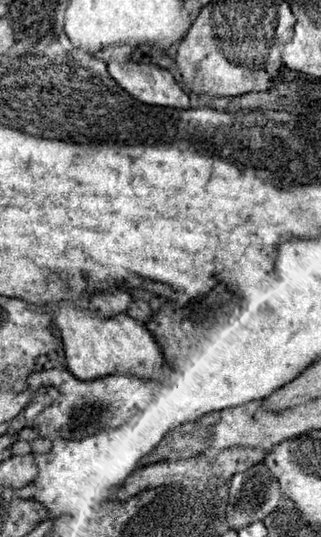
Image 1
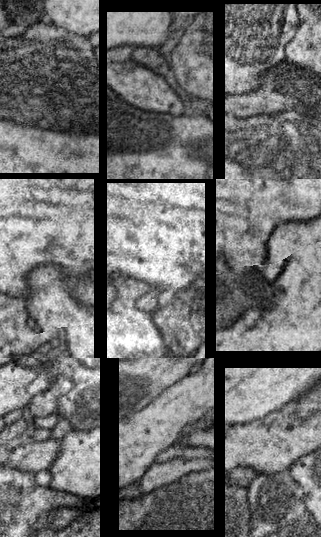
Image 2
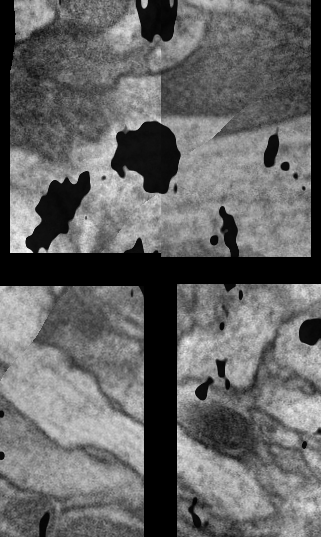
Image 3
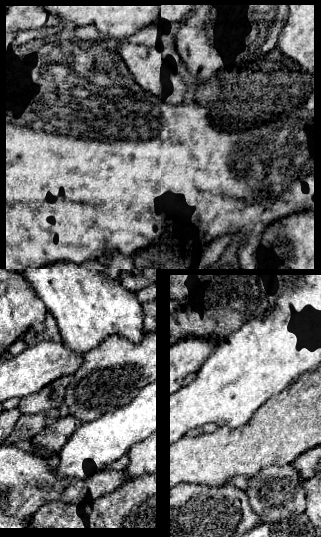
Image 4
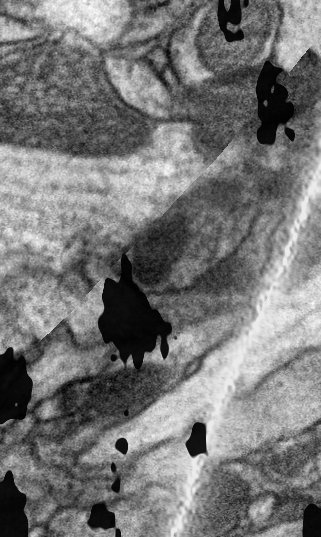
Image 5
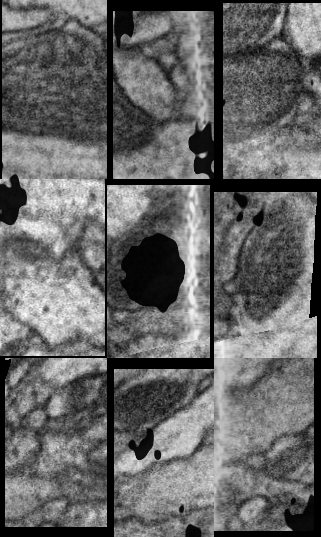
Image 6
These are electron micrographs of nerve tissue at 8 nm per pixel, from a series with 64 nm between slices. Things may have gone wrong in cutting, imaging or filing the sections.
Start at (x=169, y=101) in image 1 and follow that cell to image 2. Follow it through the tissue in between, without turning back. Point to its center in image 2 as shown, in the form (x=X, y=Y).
(x=140, y=88)

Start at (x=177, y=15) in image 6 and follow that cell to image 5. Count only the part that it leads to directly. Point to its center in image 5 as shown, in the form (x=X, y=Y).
(x=179, y=4)

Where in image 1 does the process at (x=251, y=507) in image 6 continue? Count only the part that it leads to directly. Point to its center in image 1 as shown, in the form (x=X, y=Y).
(x=250, y=535)

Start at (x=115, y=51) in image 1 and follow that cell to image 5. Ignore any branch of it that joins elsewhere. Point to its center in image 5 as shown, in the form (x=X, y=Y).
(x=140, y=51)

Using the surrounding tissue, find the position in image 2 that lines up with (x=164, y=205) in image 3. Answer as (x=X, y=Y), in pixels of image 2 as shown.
(x=113, y=212)

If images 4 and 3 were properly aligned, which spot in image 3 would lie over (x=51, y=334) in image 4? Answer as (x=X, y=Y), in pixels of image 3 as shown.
(x=268, y=369)

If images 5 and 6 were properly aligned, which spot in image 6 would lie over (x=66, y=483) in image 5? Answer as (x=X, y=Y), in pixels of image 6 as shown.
(x=75, y=480)

